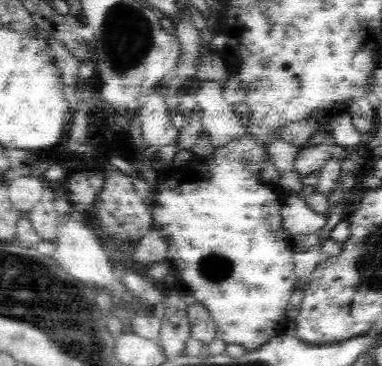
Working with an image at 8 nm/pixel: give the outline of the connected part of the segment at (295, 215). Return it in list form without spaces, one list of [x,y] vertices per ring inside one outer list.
[[[284,197],[280,213],[282,227],[290,237],[318,233],[328,219],[327,215],[315,213],[301,197]]]

